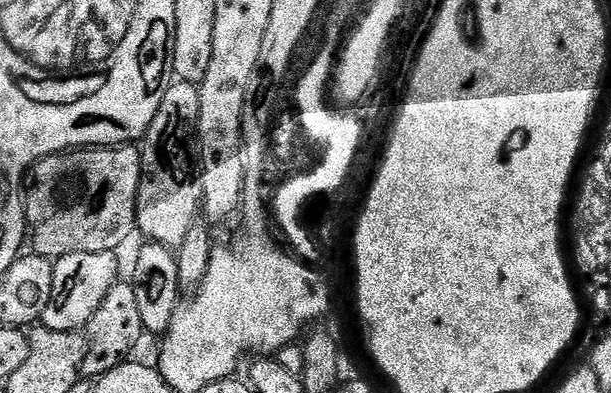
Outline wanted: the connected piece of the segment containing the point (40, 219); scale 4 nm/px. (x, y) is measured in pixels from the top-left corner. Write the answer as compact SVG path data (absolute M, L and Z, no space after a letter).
M137 146L71 149L49 155L34 164L24 191L24 219L30 222L33 250L51 261L68 253L117 252L118 246L136 231L138 186L142 180L142 153Z

